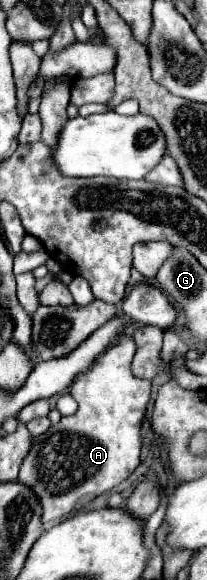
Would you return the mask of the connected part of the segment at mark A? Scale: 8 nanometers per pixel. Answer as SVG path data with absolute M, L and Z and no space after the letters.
M121 338L111 344L95 364L71 384L69 392L79 402L79 410L73 416L61 418L59 424L51 426L45 436L35 438L31 452L27 454L19 480L31 486L43 506L43 522L61 522L67 516L85 508L93 498L103 492L113 490L119 482L131 476L139 466L141 456L141 424L151 400L151 382L139 380L131 374L131 360L135 354L135 342L131 338Z

